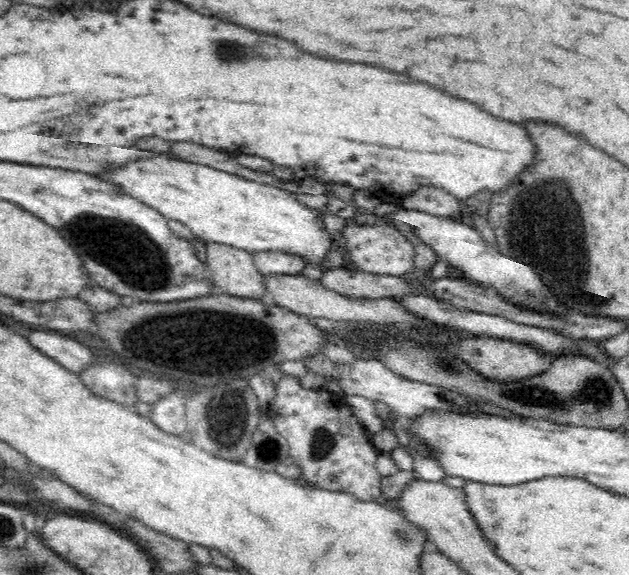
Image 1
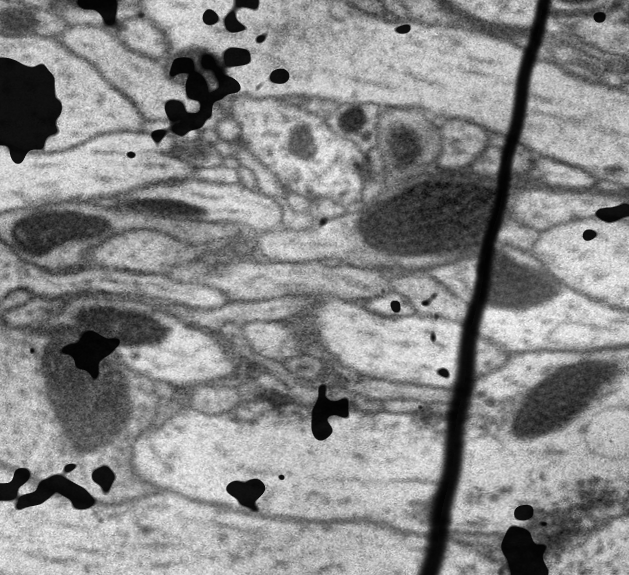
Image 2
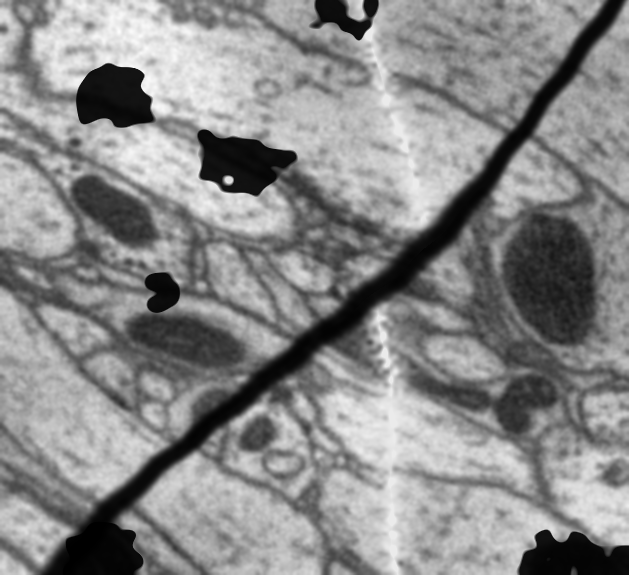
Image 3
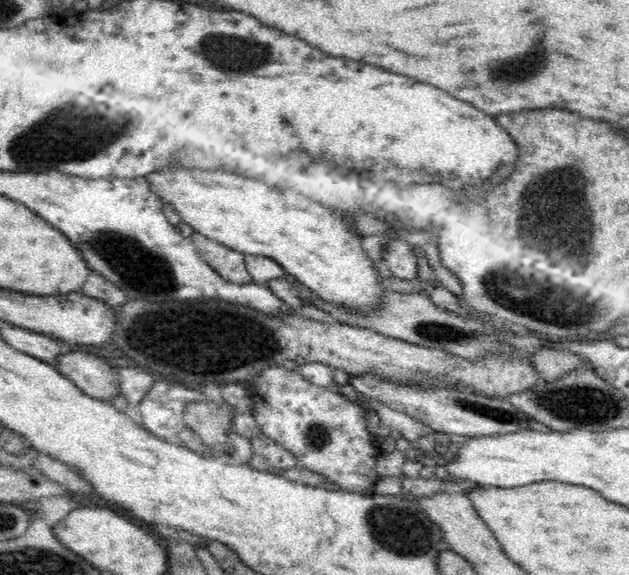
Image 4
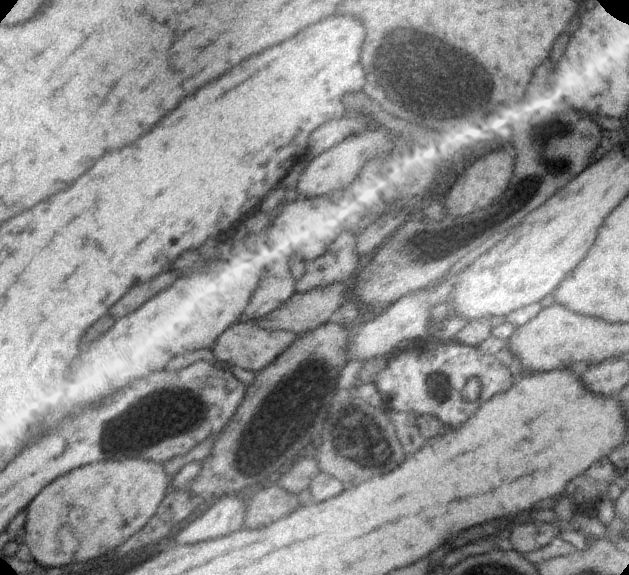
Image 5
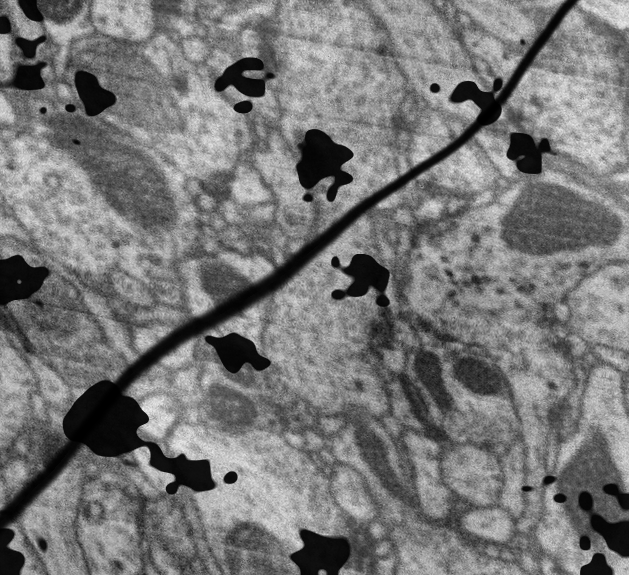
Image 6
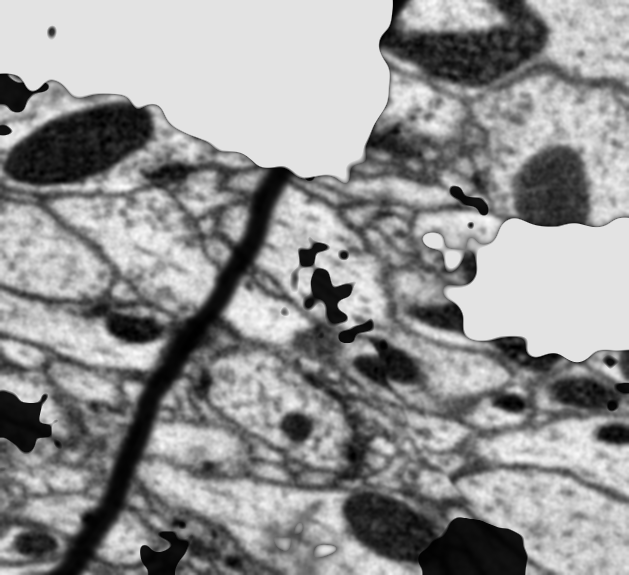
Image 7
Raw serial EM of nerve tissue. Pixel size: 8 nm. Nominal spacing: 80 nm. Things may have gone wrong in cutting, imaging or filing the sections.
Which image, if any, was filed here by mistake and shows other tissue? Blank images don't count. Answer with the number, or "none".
6

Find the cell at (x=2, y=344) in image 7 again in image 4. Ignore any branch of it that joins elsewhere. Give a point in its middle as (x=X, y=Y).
(x=42, y=347)

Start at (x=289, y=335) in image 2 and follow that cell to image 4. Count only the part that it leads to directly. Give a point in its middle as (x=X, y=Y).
(x=401, y=260)

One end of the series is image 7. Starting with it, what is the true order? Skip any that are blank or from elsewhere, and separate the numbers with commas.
7, 4, 2, 1, 5, 3

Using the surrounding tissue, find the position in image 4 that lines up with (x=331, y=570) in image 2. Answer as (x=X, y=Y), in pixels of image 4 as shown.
(x=366, y=14)

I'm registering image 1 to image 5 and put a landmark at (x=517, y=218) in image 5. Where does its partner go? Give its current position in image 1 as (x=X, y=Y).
(x=499, y=404)

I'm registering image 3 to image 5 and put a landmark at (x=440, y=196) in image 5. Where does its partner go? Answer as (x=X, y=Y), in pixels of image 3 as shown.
(x=424, y=322)

